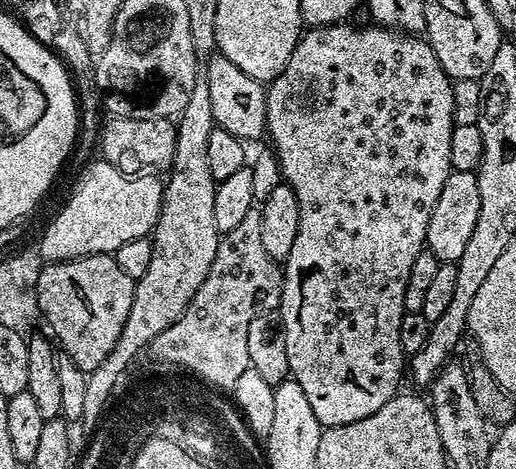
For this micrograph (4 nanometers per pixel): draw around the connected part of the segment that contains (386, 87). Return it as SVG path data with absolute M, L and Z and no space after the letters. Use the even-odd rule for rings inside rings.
M341 22L339 24L322 24L312 26L301 35L298 46L294 46L294 54L290 54L290 62L286 62L286 70L278 74L267 85L264 97L266 98L266 136L272 139L270 144L271 151L276 153L276 161L280 167L280 174L283 183L291 186L294 192L294 198L298 198L298 234L294 238L294 246L290 249L290 254L282 262L282 271L284 274L284 285L280 288L280 306L278 315L280 321L284 324L284 333L286 334L286 362L291 379L302 386L306 393L306 398L310 402L310 407L314 410L314 418L324 428L333 428L334 426L346 426L346 422L358 422L358 418L367 418L369 414L374 414L374 410L382 410L386 402L393 400L401 391L400 375L406 372L406 357L402 350L402 342L398 338L398 330L402 327L402 318L404 317L404 295L406 294L406 282L410 282L410 270L414 270L414 258L418 258L420 252L425 251L428 239L426 230L430 226L430 214L434 214L434 206L438 203L438 198L442 195L442 186L446 186L446 178L454 169L450 162L450 134L457 126L454 118L454 90L452 85L454 81L442 70L434 50L428 45L427 39L420 34L409 34L399 31L395 28L386 28L383 26L371 26L372 28L355 28L352 22Z

